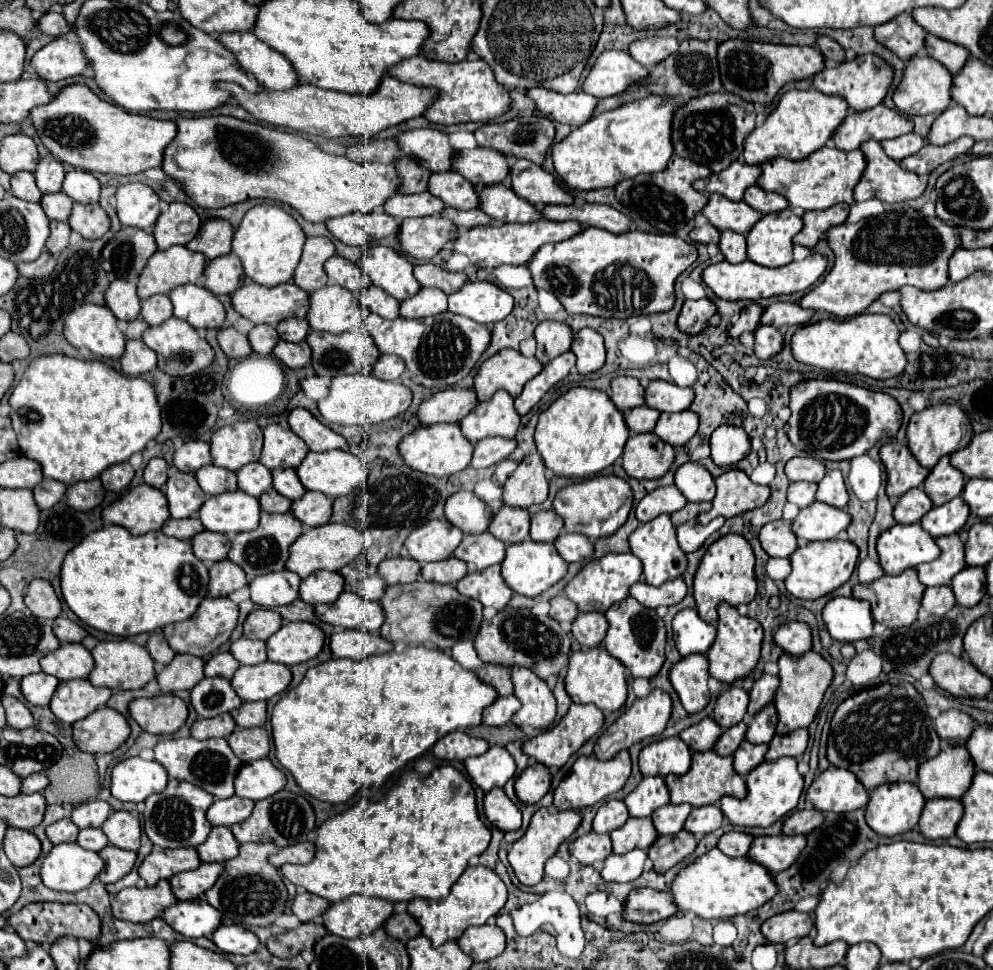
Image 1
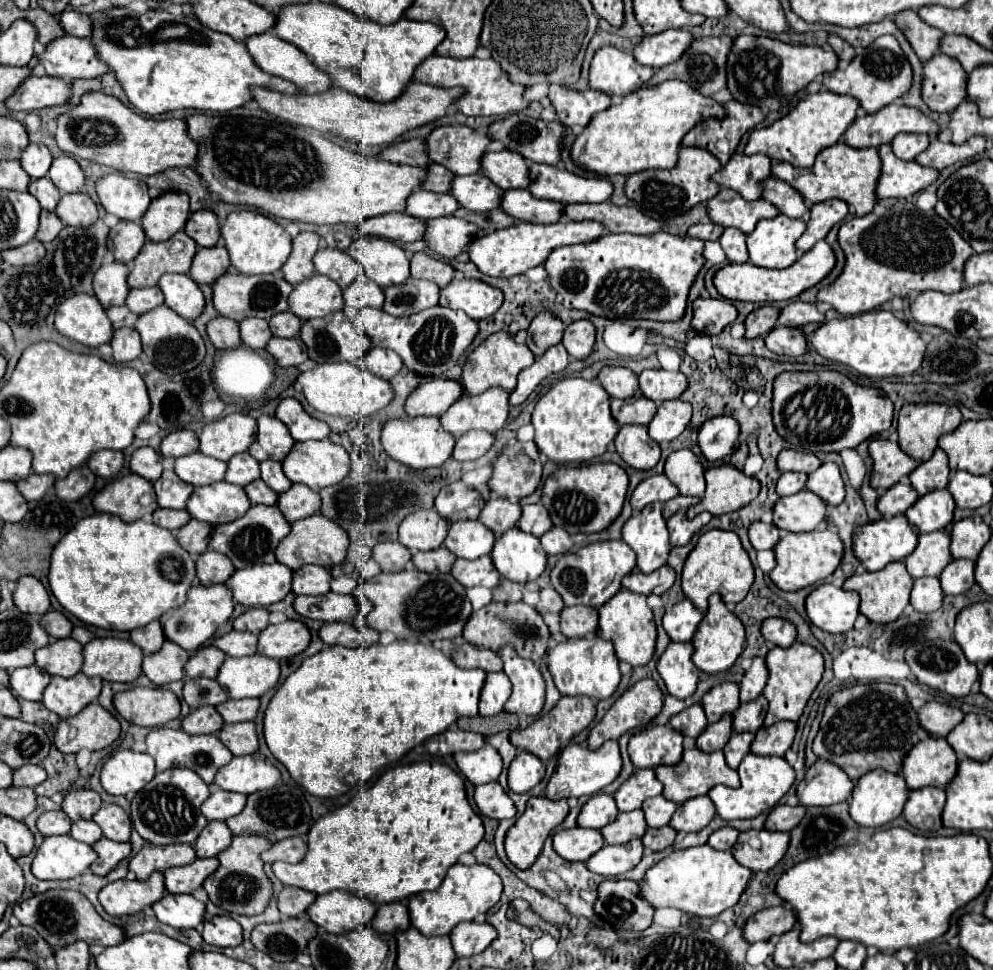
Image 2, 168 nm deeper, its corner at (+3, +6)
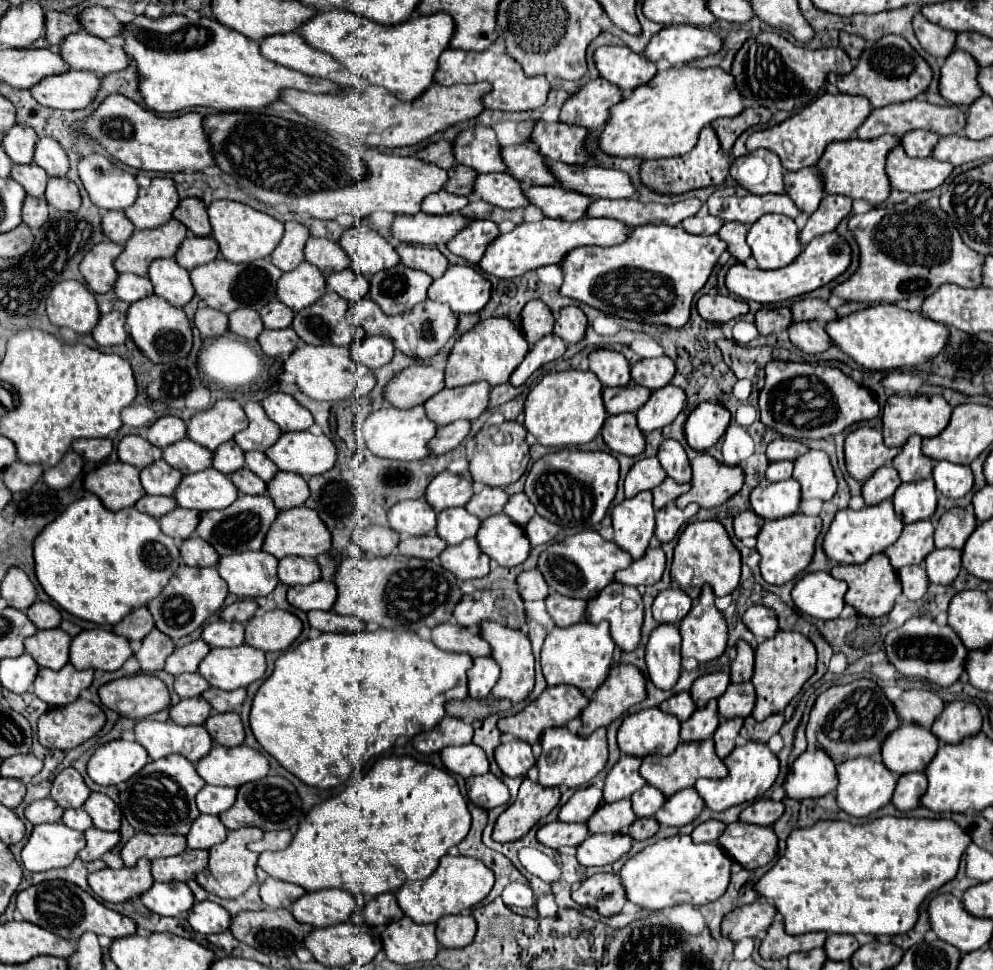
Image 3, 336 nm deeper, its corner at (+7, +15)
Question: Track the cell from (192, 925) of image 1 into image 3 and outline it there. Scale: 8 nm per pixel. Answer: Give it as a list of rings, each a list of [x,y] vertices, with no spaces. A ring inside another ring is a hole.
[[[154,883],[140,895],[146,909],[164,917],[186,917],[194,905],[194,895],[186,883]]]

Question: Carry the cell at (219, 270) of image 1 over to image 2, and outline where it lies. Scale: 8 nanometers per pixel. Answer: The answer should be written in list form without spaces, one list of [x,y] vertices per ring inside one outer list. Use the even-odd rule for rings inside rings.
[[[218,244],[214,248],[200,248],[194,256],[190,278],[196,284],[214,284],[222,274],[226,274],[228,266],[230,266],[230,258],[224,246]]]

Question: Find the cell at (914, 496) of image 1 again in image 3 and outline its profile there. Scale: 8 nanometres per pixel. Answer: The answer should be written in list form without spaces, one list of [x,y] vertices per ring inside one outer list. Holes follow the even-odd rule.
[[[892,465],[880,467],[870,479],[862,483],[862,497],[866,505],[878,505],[880,501],[892,499],[894,491],[902,485],[898,473],[892,469]]]

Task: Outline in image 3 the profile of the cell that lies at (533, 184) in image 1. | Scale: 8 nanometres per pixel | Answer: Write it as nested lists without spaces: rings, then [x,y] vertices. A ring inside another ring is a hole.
[[[554,163],[552,173],[560,187],[586,193],[590,197],[604,199],[630,199],[638,197],[638,189],[632,185],[630,175],[618,169],[604,169],[598,165],[566,165]]]

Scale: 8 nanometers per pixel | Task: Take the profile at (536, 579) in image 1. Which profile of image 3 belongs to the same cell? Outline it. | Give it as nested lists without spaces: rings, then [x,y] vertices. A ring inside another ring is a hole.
[[[504,513],[482,521],[476,541],[482,553],[502,567],[520,565],[530,553],[530,541],[526,541],[526,533],[522,533],[522,527],[512,523]]]

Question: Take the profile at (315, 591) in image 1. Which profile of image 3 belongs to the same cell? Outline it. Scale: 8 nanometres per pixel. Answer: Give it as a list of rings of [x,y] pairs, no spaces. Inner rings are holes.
[[[286,557],[278,561],[278,579],[284,585],[310,585],[320,579],[320,567],[314,559]]]

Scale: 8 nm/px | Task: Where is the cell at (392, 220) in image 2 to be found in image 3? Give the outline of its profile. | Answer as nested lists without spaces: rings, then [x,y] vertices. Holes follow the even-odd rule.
[[[418,213],[414,217],[396,217],[392,223],[392,233],[396,239],[404,243],[418,245],[446,245],[454,235],[466,229],[474,219],[464,217],[460,213],[432,217],[426,213]]]

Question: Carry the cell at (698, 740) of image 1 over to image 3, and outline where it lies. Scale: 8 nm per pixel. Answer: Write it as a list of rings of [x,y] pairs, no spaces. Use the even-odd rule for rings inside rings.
[[[680,691],[680,693],[676,693],[674,697],[662,701],[662,703],[658,705],[658,709],[662,709],[664,713],[674,715],[678,721],[686,721],[686,719],[694,713],[696,705],[692,703],[688,691]]]

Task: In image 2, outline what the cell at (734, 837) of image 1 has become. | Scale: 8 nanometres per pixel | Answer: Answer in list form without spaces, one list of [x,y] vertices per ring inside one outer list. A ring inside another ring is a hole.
[[[724,826],[724,828],[718,828],[716,832],[710,834],[708,844],[716,850],[730,850],[734,846],[734,842],[738,840],[738,836],[740,836],[740,832],[736,828]]]

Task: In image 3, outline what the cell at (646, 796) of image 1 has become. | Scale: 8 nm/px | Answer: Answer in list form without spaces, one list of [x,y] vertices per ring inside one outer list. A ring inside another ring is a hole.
[[[622,755],[620,761],[608,771],[604,779],[604,801],[614,803],[620,799],[628,799],[632,793],[642,789],[646,781],[642,781],[640,773],[640,759],[632,755]]]

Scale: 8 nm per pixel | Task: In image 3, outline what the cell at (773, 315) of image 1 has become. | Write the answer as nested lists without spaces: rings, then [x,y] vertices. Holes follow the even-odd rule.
[[[802,297],[800,301],[794,303],[792,307],[794,313],[794,321],[822,321],[822,323],[830,323],[834,319],[838,319],[836,311],[822,299],[812,299],[812,297]]]

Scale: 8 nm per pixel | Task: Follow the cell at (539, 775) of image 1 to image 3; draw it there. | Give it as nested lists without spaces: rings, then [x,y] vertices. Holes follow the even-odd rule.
[[[520,739],[500,743],[494,749],[494,759],[496,759],[500,771],[508,777],[524,777],[528,773],[528,769],[536,763],[532,747]]]

